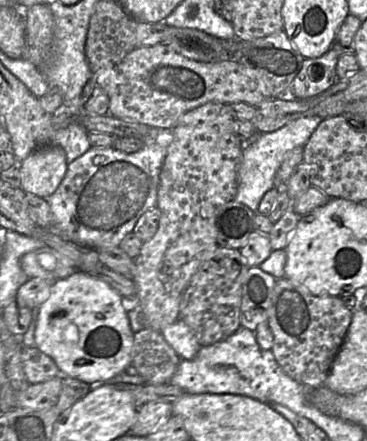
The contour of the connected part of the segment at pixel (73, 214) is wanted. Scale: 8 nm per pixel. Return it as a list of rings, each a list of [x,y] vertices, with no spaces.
[[[73,122],[55,134],[55,144],[65,151],[68,162],[61,184],[46,198],[54,216],[55,234],[64,240],[95,250],[119,247],[125,236],[132,233],[141,215],[157,207],[160,172],[173,140],[173,131],[170,128],[152,128],[142,140],[142,149],[135,153],[121,152],[113,147],[92,147],[87,133],[85,127]]]

